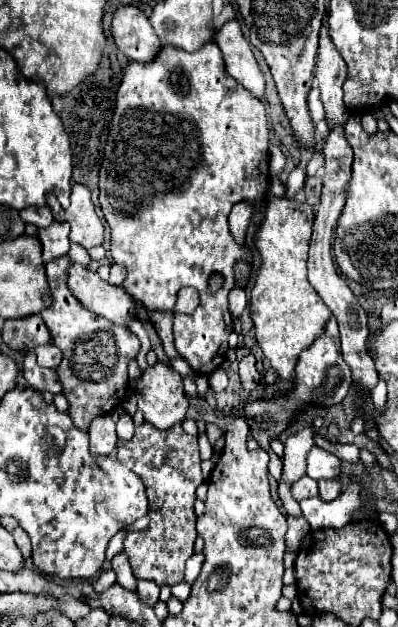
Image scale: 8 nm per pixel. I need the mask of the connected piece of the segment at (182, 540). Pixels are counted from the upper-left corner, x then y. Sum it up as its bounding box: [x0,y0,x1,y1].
[116,423,204,587]

